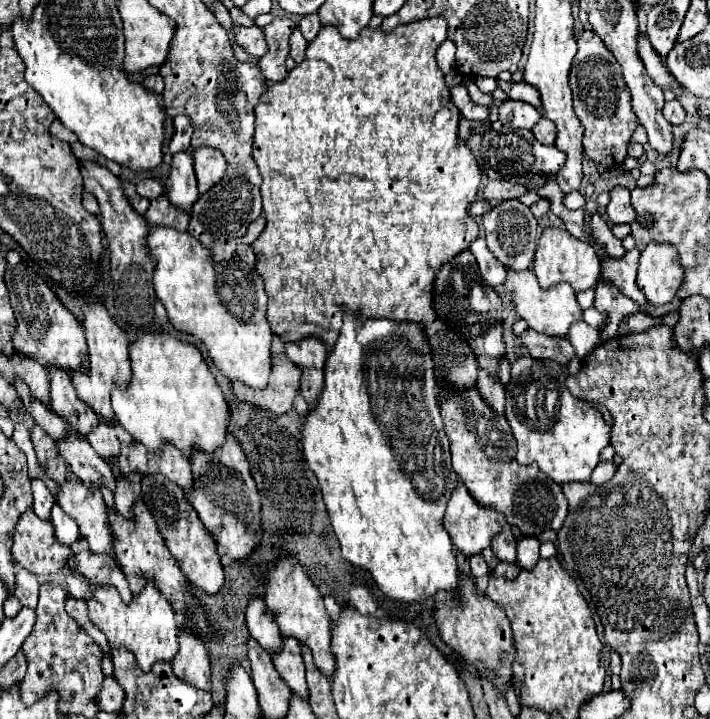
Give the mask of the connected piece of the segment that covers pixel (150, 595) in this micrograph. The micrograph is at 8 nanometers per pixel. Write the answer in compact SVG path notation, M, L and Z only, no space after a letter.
M146 584L146 588L126 606L120 600L116 588L92 588L92 600L88 600L88 616L90 620L104 632L108 644L112 648L126 648L134 654L136 664L142 672L150 672L156 662L172 662L178 652L178 624L176 612L154 584Z

